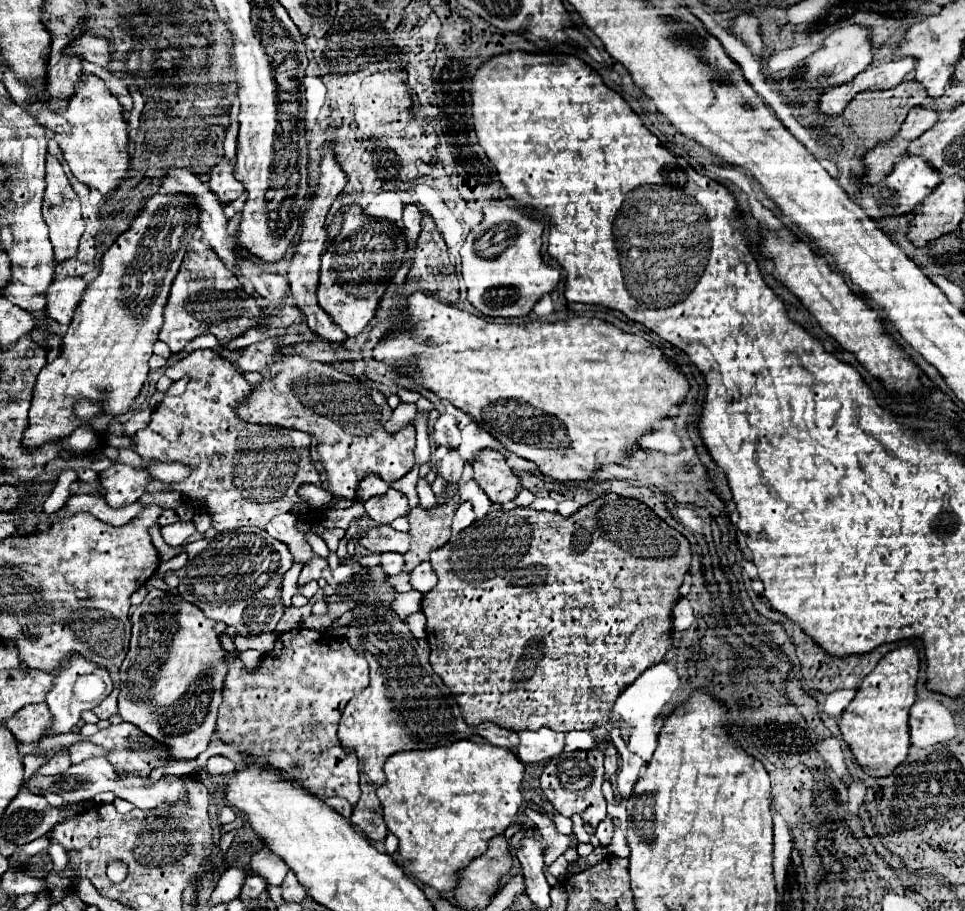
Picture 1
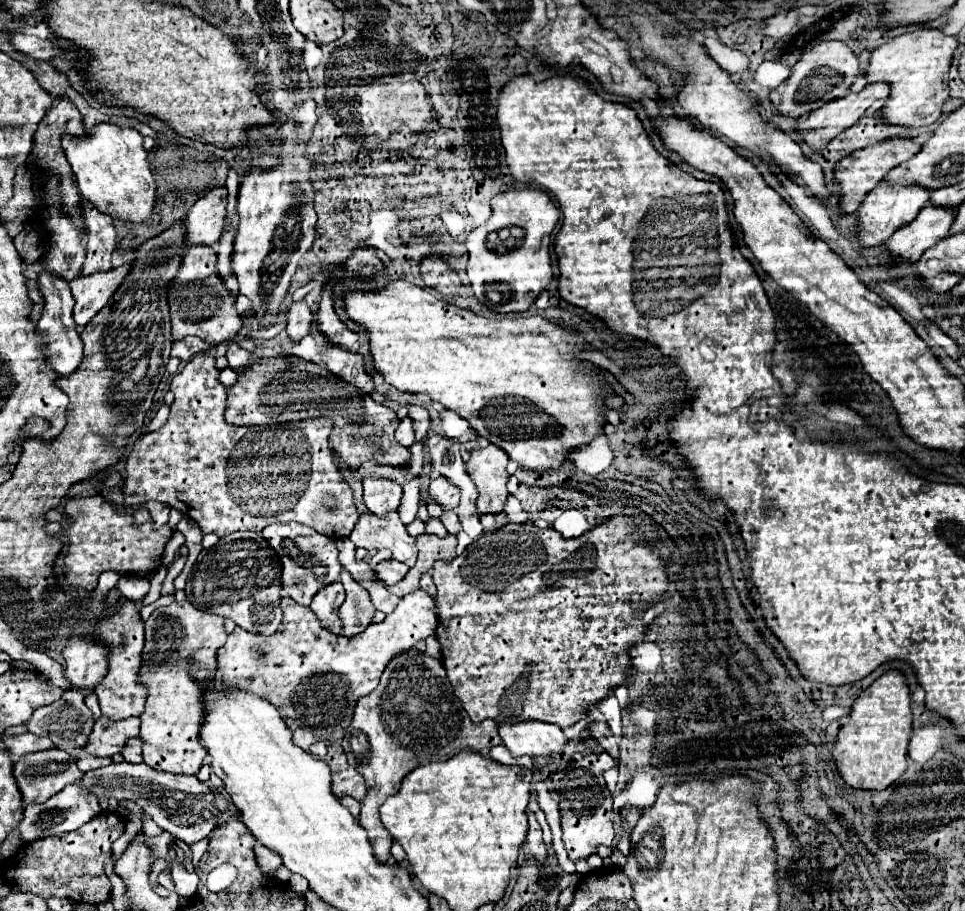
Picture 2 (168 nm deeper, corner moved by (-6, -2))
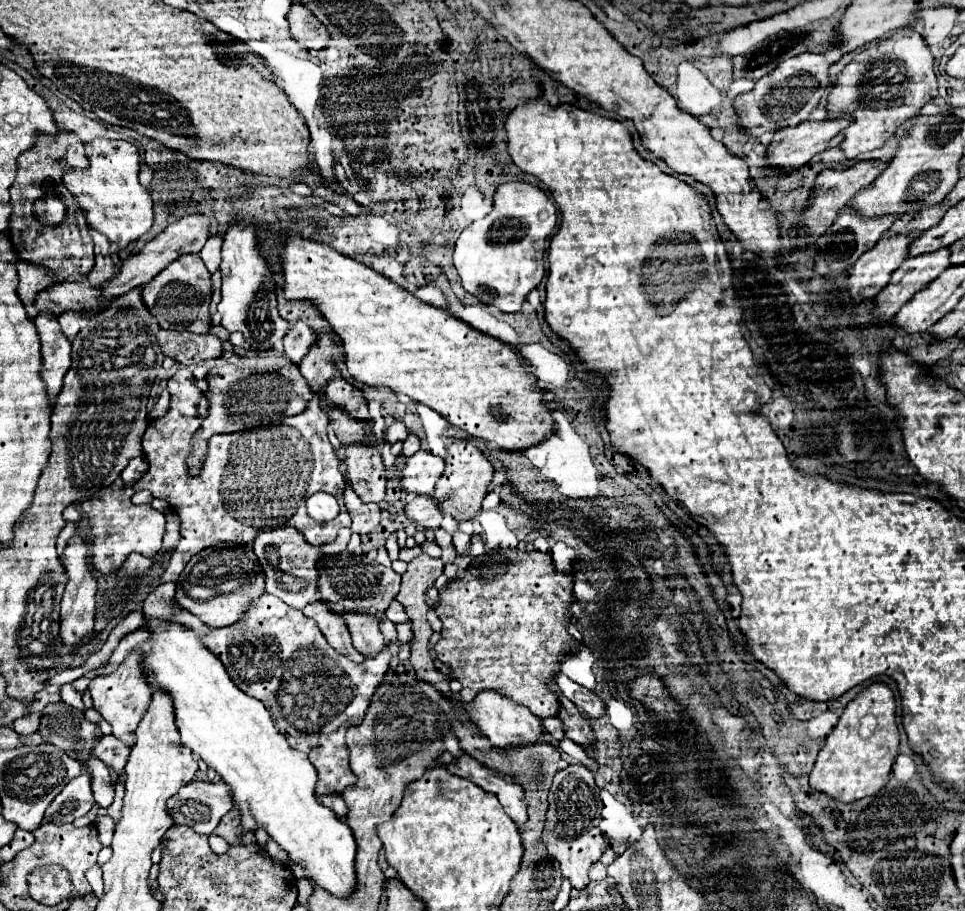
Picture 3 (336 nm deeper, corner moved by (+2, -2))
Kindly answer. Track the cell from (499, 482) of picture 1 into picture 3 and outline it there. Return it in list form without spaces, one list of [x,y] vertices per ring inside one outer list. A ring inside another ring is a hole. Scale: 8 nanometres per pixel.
[[[458,439],[448,447],[444,461],[446,461],[446,469],[434,487],[432,499],[442,509],[442,513],[452,515],[456,521],[466,521],[480,511],[480,505],[482,505],[482,501],[488,493],[488,487],[492,483],[492,477],[494,477],[494,467],[482,455],[480,449],[476,449],[472,443],[468,443],[464,439]]]

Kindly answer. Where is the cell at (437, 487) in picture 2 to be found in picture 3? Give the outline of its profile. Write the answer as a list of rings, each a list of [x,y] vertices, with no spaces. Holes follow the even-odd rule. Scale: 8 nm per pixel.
[[[416,495],[406,505],[406,517],[428,529],[438,529],[442,523],[442,515],[440,511],[436,511],[436,503],[432,503],[432,499],[426,495]]]

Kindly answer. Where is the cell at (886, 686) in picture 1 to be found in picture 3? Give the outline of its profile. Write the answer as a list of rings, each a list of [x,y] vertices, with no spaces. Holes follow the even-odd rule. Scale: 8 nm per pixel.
[[[872,683],[852,699],[818,753],[816,765],[810,773],[810,787],[840,803],[852,803],[876,795],[888,783],[898,755],[898,727],[894,713],[894,693],[884,683]]]

